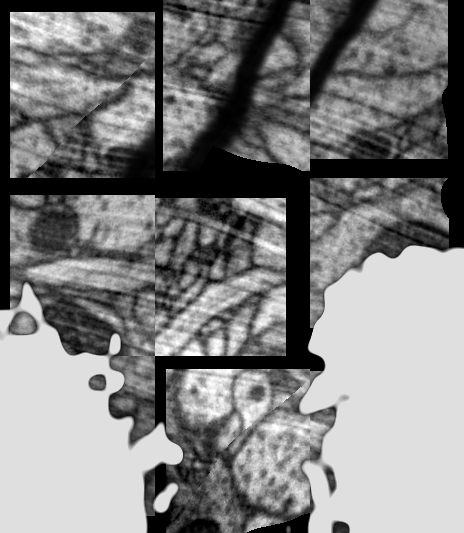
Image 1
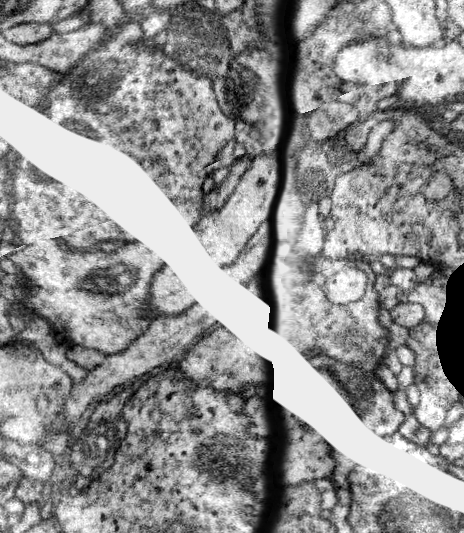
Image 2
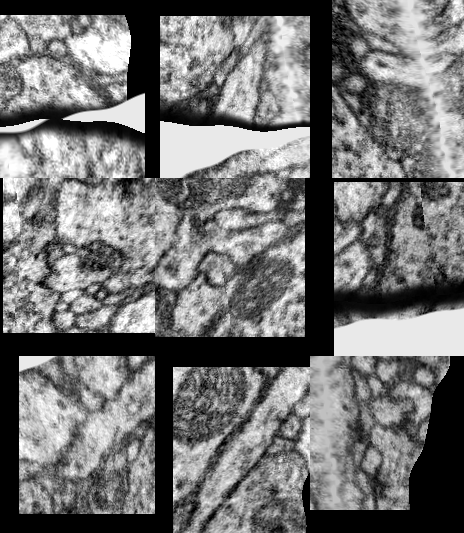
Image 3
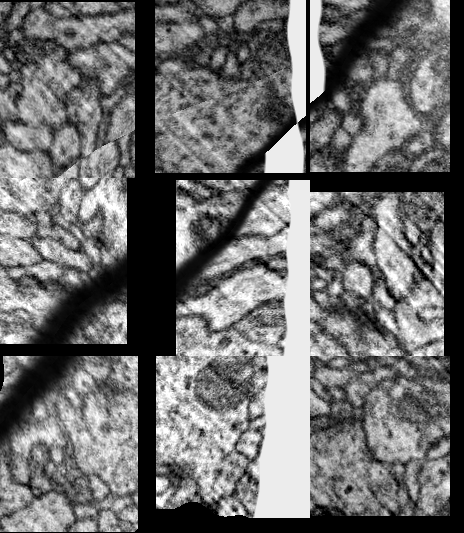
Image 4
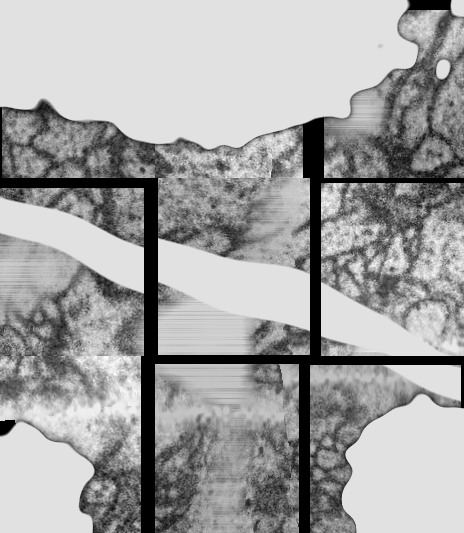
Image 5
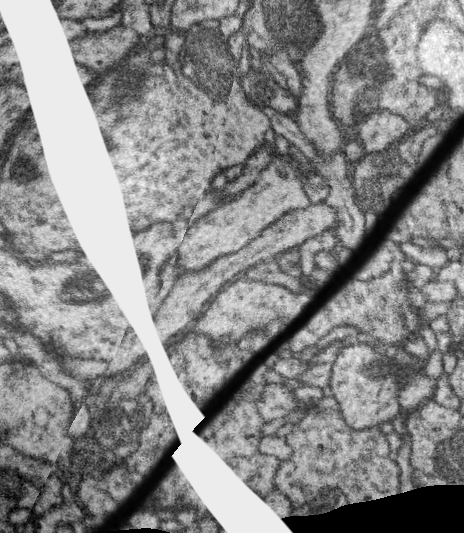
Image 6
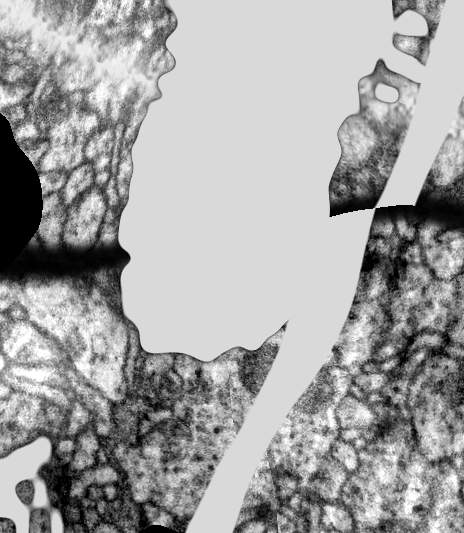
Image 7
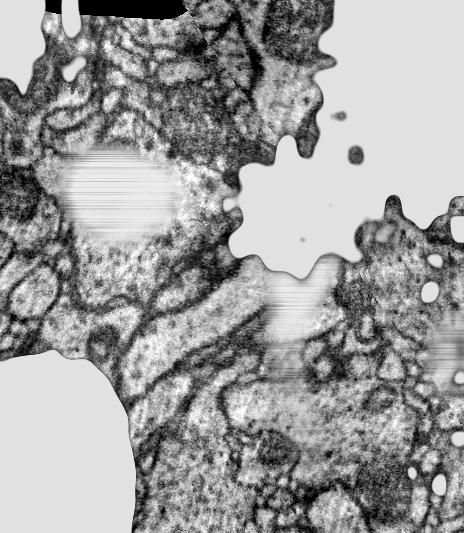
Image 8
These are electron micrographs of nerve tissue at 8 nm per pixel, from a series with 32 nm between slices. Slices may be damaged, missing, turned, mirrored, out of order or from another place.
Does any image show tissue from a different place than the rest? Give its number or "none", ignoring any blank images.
1

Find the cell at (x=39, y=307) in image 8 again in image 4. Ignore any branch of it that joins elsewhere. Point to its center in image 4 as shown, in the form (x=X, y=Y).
(x=97, y=166)

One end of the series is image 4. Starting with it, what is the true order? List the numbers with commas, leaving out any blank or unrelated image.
4, 7, 6, 2, 5, 3, 8

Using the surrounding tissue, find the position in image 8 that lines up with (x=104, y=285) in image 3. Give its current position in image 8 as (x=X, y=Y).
(x=290, y=477)

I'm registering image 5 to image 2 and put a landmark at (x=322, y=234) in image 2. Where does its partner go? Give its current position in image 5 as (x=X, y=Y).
(x=405, y=260)

